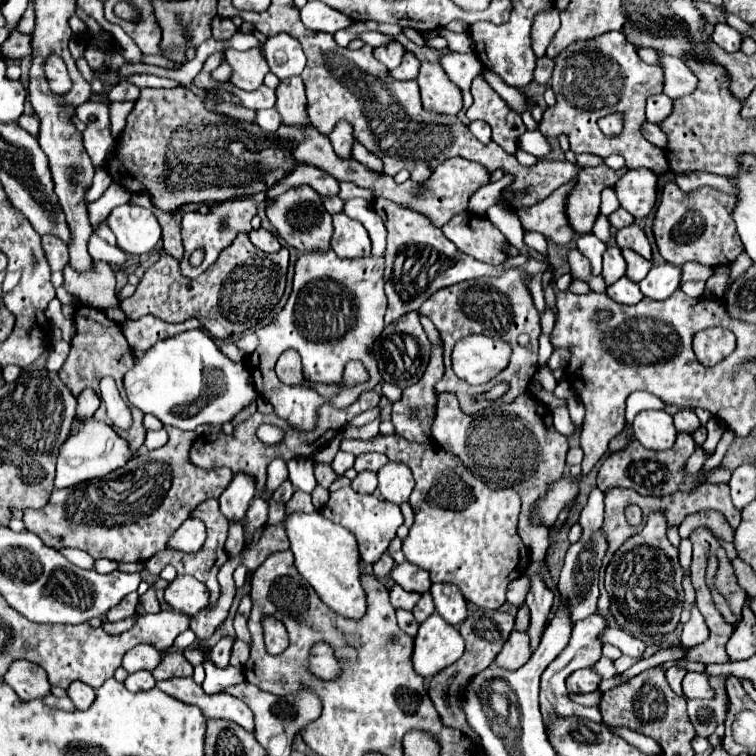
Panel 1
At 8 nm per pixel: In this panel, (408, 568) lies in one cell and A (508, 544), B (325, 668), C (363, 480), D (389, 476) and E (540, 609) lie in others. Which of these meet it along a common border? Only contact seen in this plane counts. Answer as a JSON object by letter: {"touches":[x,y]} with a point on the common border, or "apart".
{"A":{"touches":[420,568]},"B":"apart","C":"apart","D":"apart","E":"apart"}

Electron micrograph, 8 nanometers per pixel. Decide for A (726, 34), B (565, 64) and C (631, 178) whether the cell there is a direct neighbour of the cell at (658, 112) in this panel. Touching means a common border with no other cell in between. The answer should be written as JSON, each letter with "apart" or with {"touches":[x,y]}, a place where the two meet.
{"A":"apart","B":{"touches":[645,103]},"C":"apart"}

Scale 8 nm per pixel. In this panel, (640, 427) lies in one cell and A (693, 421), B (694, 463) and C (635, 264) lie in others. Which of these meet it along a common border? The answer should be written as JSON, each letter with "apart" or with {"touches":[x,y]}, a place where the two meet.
{"A":{"touches":[674,424]},"B":"apart","C":"apart"}

